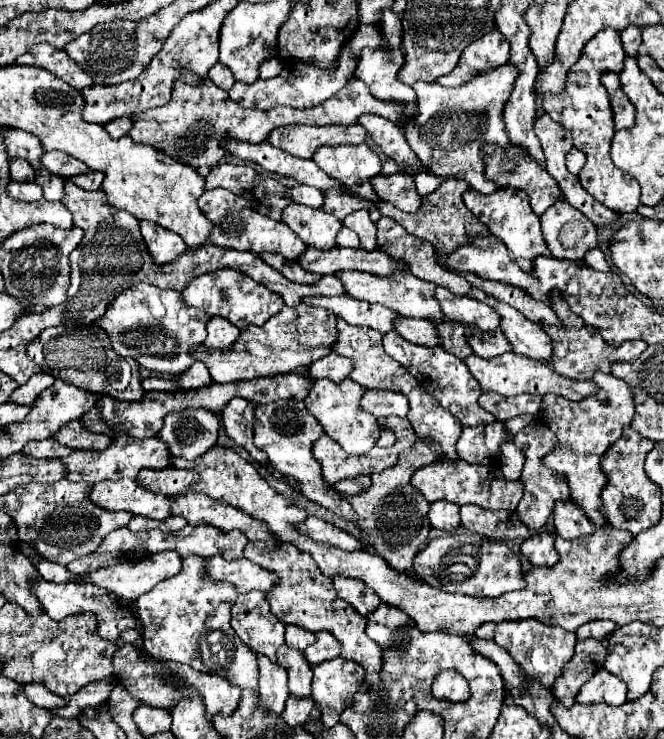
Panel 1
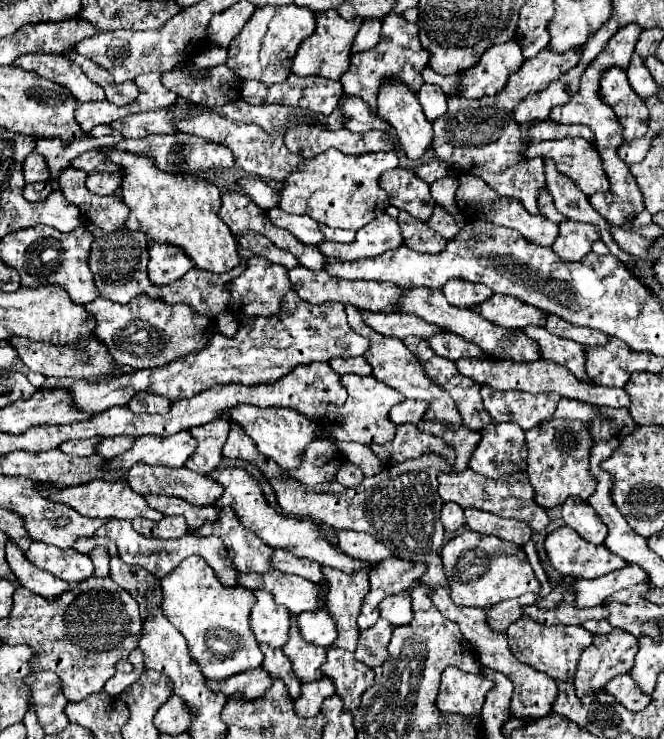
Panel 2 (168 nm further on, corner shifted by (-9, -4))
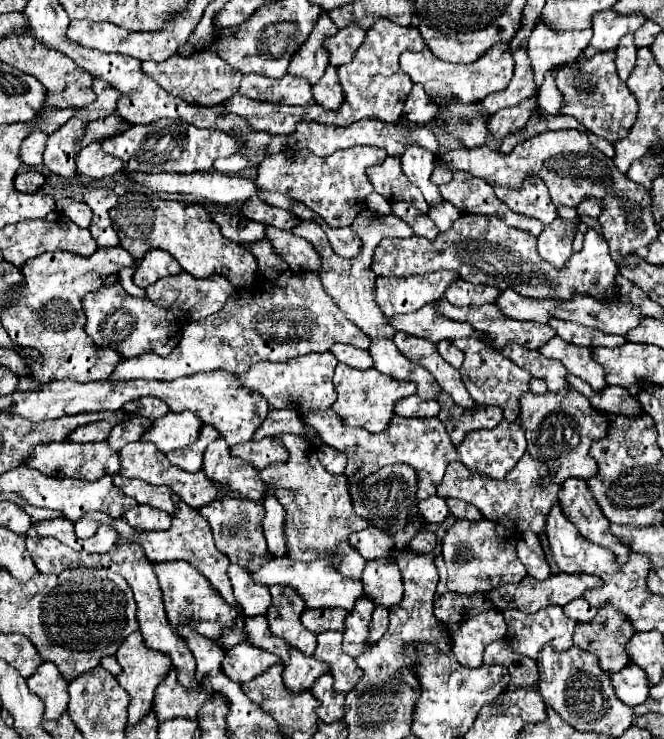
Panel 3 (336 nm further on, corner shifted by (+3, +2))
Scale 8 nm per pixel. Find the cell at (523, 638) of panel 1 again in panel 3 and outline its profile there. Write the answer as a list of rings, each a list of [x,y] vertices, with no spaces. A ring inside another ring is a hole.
[[[550,605],[534,615],[526,615],[526,613],[514,609],[514,611],[506,611],[504,617],[506,617],[506,625],[508,625],[504,641],[508,641],[516,653],[536,659],[536,655],[542,651],[544,645],[552,645],[556,651],[566,651],[568,647],[572,647],[572,633],[574,633],[576,621],[566,617],[558,605]]]

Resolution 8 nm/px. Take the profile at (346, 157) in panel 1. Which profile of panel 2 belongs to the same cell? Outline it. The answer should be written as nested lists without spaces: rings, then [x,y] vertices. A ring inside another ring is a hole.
[[[328,149],[314,159],[304,161],[302,169],[292,173],[280,191],[280,207],[288,213],[308,215],[322,225],[358,231],[388,207],[388,193],[378,185],[384,171],[396,169],[396,153],[364,153],[364,155],[344,155],[338,149]]]

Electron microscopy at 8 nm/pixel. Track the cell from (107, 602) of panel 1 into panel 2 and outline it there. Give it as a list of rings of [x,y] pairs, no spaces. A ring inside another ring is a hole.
[[[8,541],[6,561],[8,561],[12,573],[16,573],[18,581],[22,583],[22,587],[30,589],[32,593],[44,597],[50,603],[56,601],[60,595],[70,591],[70,583],[68,581],[62,581],[58,577],[52,577],[52,573],[44,573],[42,569],[36,569],[24,557],[24,553],[14,545],[14,541]]]

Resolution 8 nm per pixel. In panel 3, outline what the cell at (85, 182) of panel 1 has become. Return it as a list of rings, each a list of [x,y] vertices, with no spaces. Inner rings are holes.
[[[100,139],[78,151],[76,167],[80,173],[88,177],[106,177],[106,175],[118,173],[122,169],[122,163],[120,159],[116,159],[114,155],[108,155],[102,149],[102,139]]]

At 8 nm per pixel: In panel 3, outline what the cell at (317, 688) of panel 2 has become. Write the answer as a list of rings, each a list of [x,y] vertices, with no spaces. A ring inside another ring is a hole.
[[[290,647],[290,657],[288,661],[284,661],[284,683],[292,691],[310,689],[312,683],[328,671],[330,671],[328,663],[304,655],[296,647]]]

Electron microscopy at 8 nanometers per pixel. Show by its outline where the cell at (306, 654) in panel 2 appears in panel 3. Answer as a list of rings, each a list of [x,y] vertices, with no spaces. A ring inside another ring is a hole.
[[[274,585],[270,589],[270,595],[272,605],[268,607],[266,615],[270,631],[286,639],[286,643],[292,647],[304,651],[304,655],[314,655],[316,635],[312,635],[312,631],[308,631],[300,621],[300,615],[306,609],[304,599],[288,585]]]

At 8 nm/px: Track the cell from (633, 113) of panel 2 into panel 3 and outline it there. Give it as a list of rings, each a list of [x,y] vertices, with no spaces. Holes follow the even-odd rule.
[[[602,51],[590,59],[578,57],[574,63],[560,65],[554,69],[554,79],[566,103],[560,109],[562,115],[572,115],[574,119],[580,119],[580,123],[584,123],[588,131],[610,143],[616,143],[624,139],[624,135],[628,135],[638,117],[638,103],[632,91],[616,73],[614,51]]]

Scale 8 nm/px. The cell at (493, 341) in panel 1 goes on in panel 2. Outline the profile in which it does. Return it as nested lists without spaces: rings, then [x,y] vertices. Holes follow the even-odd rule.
[[[408,289],[402,293],[400,297],[400,305],[398,305],[400,313],[408,313],[408,315],[416,315],[422,317],[428,323],[434,323],[442,329],[448,329],[460,337],[464,337],[466,341],[478,345],[488,357],[494,359],[512,359],[512,361],[536,361],[540,359],[540,351],[536,341],[532,341],[530,337],[524,337],[524,331],[520,329],[504,329],[500,325],[492,325],[490,321],[484,321],[484,317],[472,313],[470,309],[460,309],[454,307],[446,301],[444,293],[438,289]]]

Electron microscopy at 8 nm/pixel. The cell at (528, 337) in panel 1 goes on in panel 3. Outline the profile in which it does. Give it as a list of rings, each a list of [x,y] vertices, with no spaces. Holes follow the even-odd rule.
[[[554,337],[544,347],[540,347],[540,351],[544,357],[562,361],[572,375],[586,381],[594,391],[600,391],[602,387],[608,385],[604,369],[592,357],[592,349],[578,347],[578,345],[562,341],[560,337]]]

